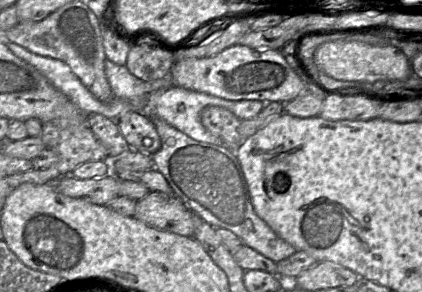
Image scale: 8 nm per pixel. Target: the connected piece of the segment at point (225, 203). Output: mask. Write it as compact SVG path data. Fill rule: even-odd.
M159 117L149 119L161 139L160 149L152 155L154 167L165 177L174 195L188 208L215 229L223 228L233 232L243 245L275 263L297 251L256 214L237 155L223 146L196 141Z

